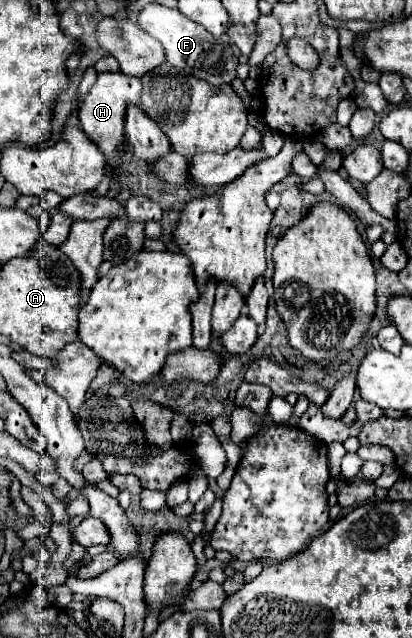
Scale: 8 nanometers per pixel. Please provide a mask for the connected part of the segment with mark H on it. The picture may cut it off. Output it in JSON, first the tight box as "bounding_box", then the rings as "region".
{"bounding_box":[78,71,142,167],"region":[[[102,71],[102,73],[98,73],[96,83],[92,85],[86,99],[78,107],[78,119],[80,119],[82,131],[100,147],[100,151],[106,155],[106,161],[112,167],[120,165],[120,159],[124,155],[124,151],[118,151],[116,145],[124,141],[126,105],[128,103],[140,105],[140,89],[142,89],[142,83],[138,77],[124,77],[124,73],[120,73],[120,71],[116,71],[116,73]]]}

